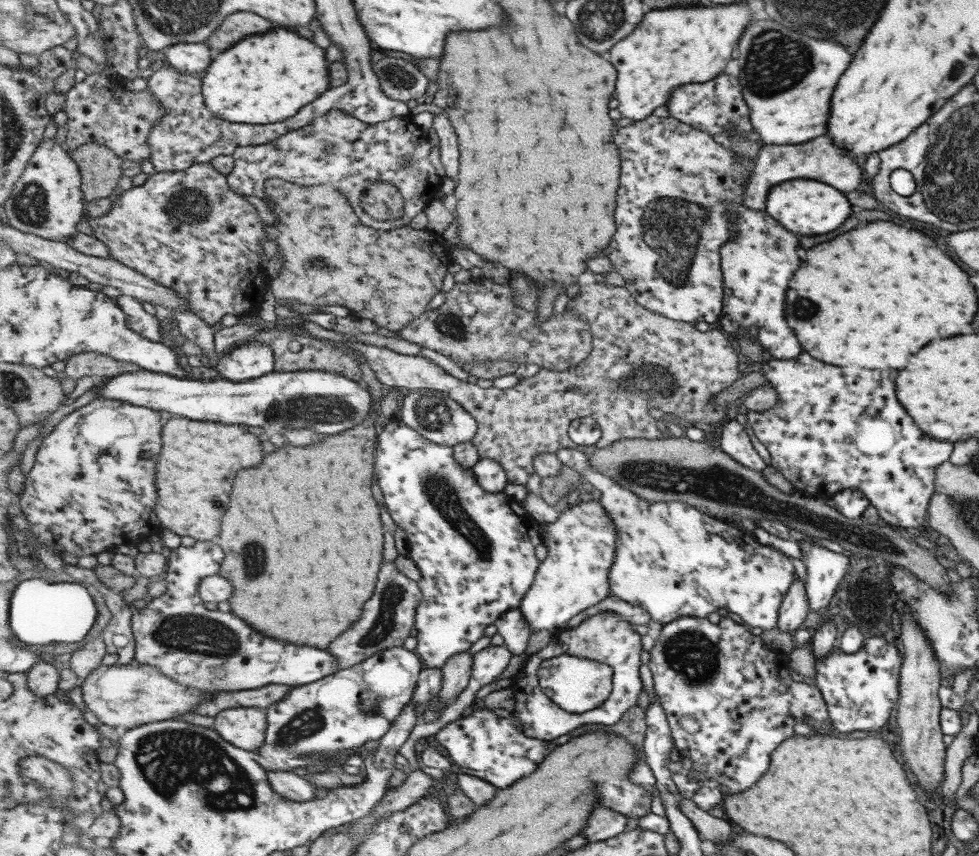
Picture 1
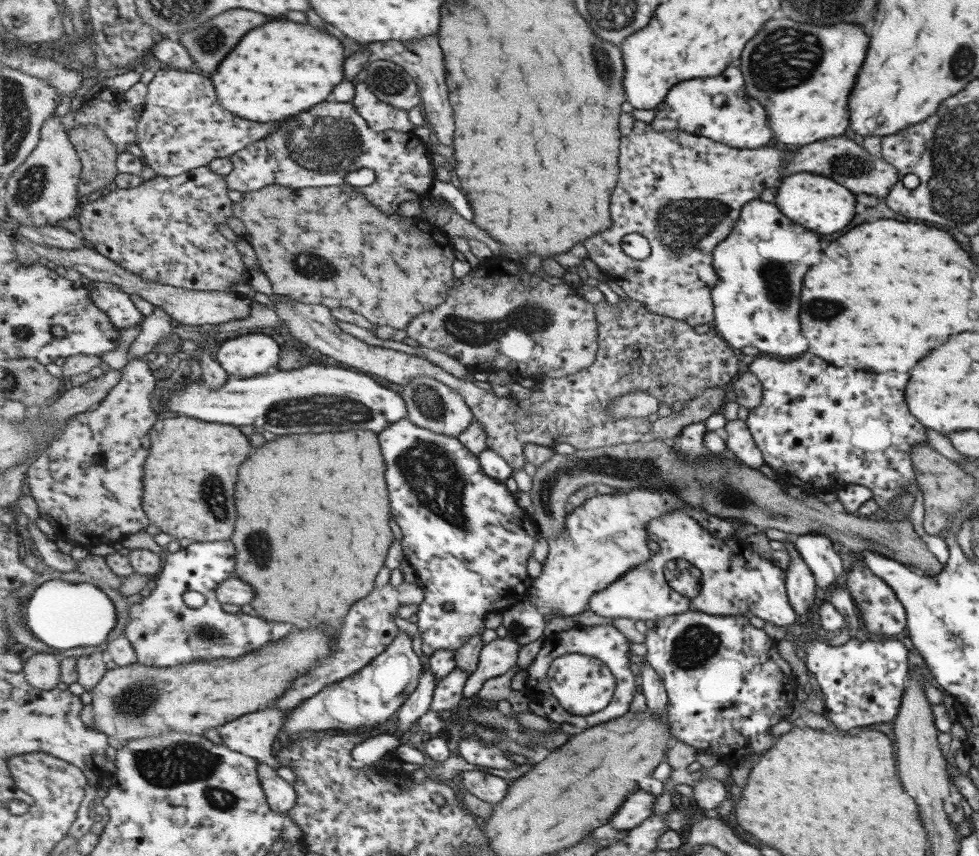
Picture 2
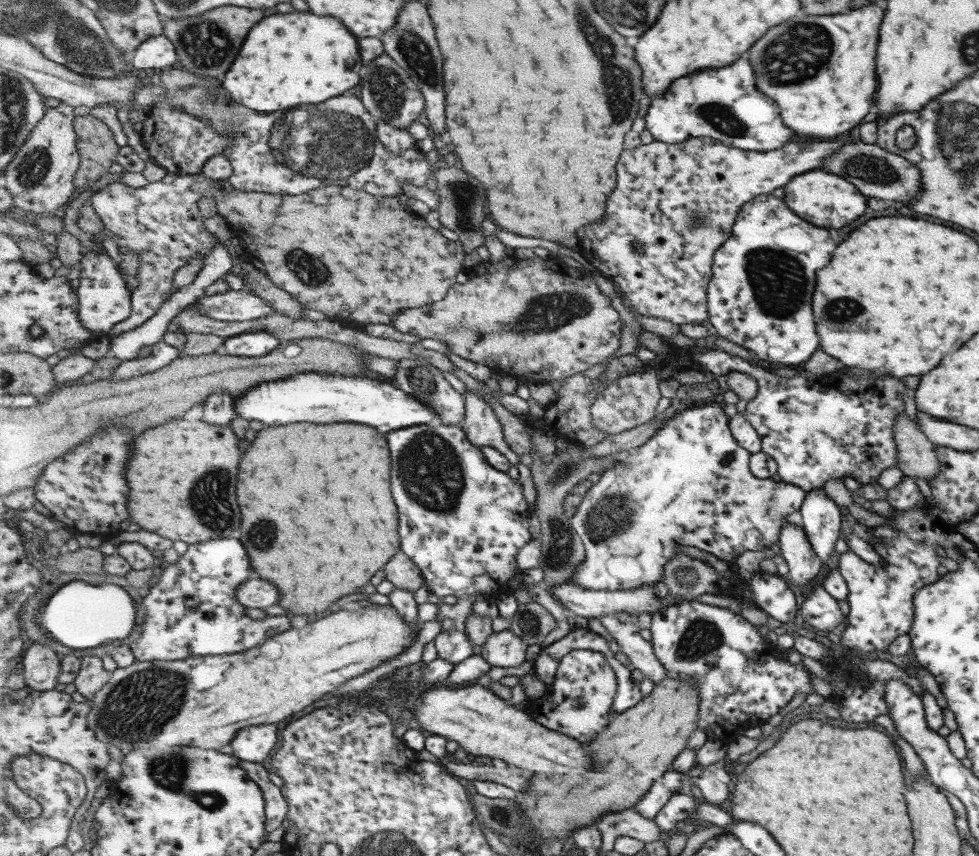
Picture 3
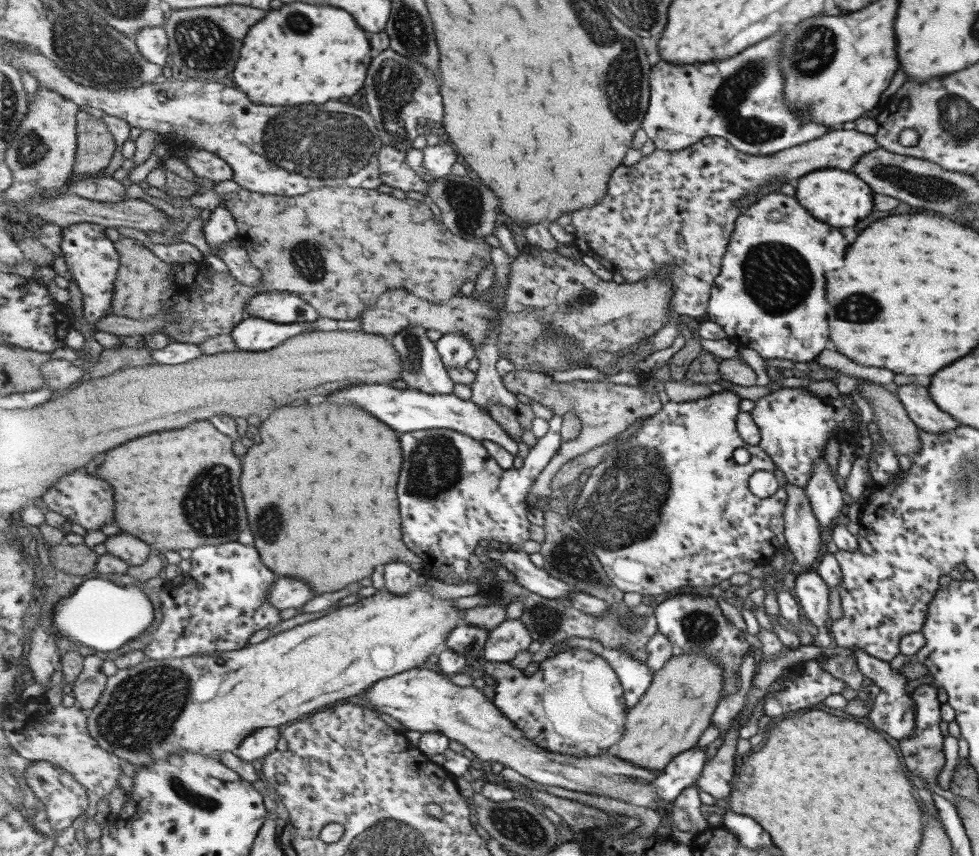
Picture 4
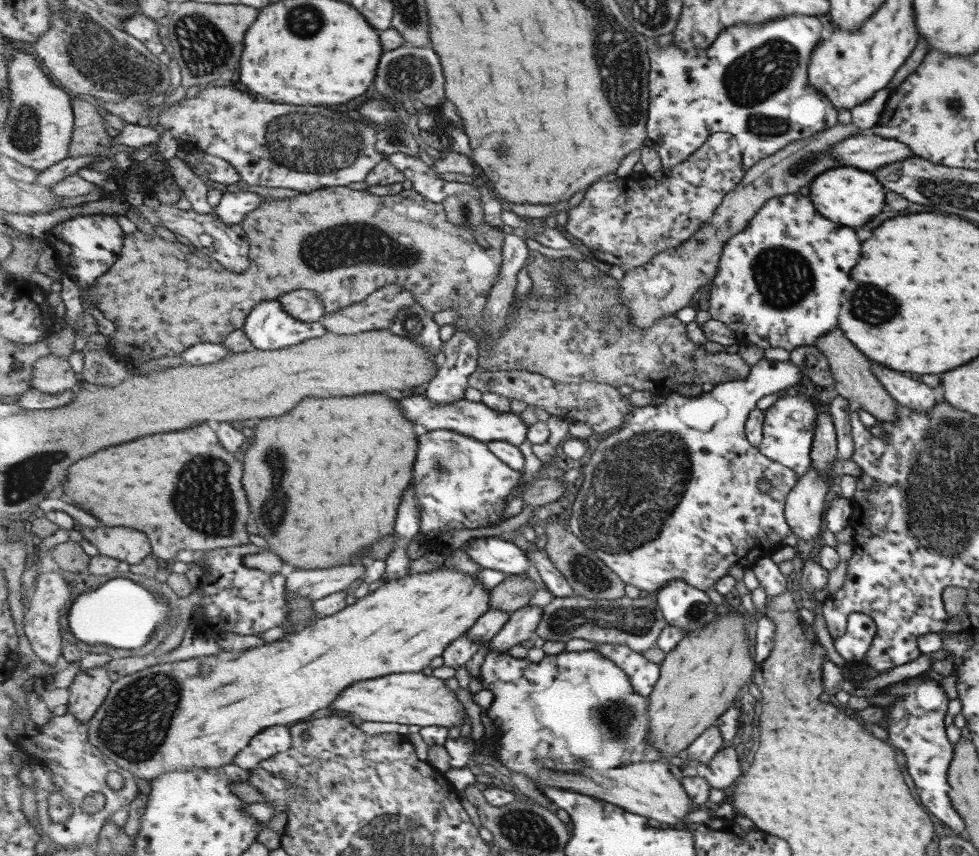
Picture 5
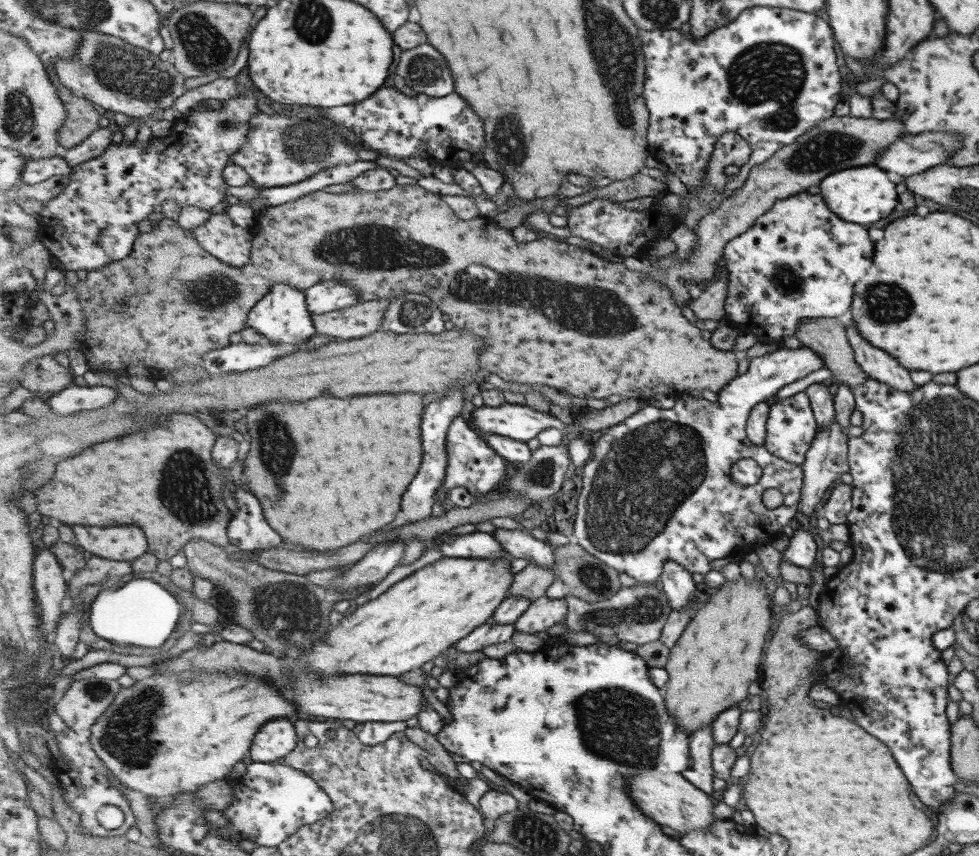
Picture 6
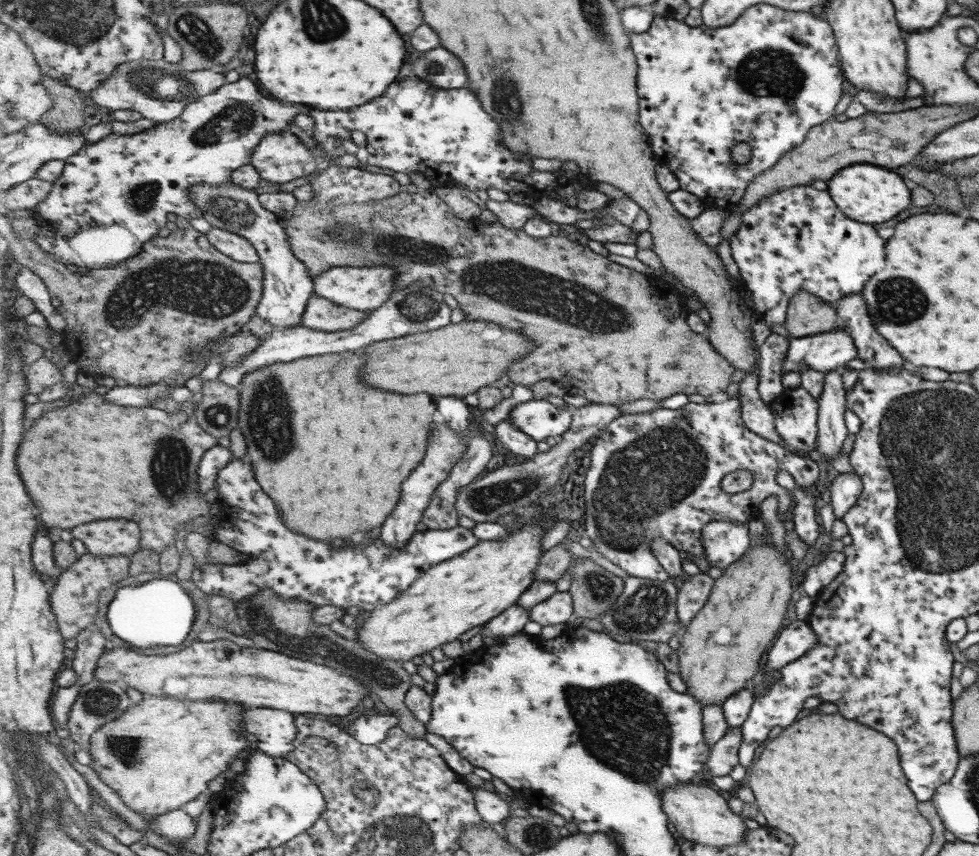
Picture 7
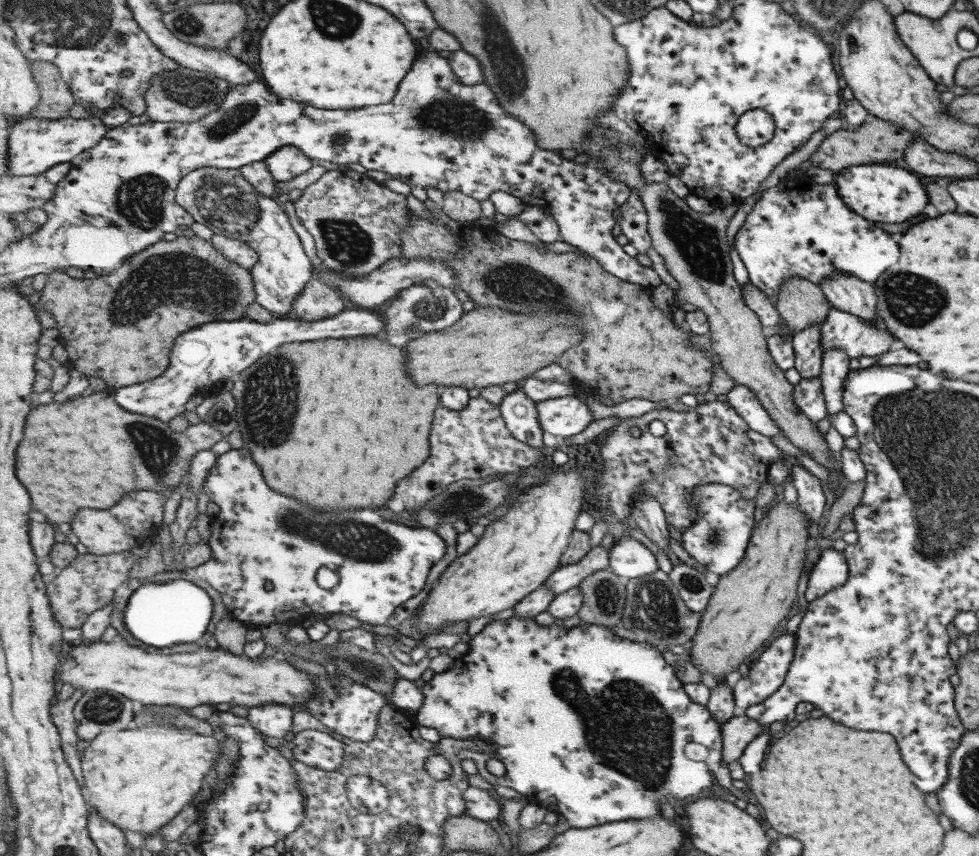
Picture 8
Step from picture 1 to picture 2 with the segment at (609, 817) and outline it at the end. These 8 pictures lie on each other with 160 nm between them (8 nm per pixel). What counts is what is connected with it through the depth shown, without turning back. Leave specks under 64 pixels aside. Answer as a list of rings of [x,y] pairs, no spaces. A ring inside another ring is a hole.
[[[639,789],[621,805],[620,810],[609,824],[620,831],[630,831],[653,815],[655,802],[657,802],[657,795]]]

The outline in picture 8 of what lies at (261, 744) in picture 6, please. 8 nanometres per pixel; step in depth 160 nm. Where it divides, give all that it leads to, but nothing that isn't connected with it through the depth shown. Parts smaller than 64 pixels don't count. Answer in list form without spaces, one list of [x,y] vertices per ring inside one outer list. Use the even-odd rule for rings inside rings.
[[[267,703],[249,707],[246,717],[262,736],[270,738],[265,743],[273,748],[282,745],[283,737],[292,731],[295,711],[286,704]]]

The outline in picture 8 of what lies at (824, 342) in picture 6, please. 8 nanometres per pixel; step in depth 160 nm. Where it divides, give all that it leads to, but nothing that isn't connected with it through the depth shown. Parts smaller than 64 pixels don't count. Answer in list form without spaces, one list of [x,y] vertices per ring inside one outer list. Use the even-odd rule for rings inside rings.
[[[793,275],[781,284],[774,309],[789,328],[789,334],[823,324],[829,304],[818,285]]]

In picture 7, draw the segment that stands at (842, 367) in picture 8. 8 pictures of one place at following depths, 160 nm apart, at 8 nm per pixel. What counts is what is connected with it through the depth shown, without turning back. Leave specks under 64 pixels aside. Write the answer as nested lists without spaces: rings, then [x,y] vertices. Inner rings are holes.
[[[833,369],[824,373],[824,381],[821,392],[818,394],[818,409],[817,409],[817,432],[816,432],[816,442],[815,450],[818,450],[820,454],[823,454],[824,460],[820,462],[825,462],[830,464],[831,459],[837,458],[837,453],[845,440],[845,436],[848,434],[848,430],[844,425],[844,414],[845,408],[845,390],[843,388],[843,383],[841,380],[841,371],[838,369]]]

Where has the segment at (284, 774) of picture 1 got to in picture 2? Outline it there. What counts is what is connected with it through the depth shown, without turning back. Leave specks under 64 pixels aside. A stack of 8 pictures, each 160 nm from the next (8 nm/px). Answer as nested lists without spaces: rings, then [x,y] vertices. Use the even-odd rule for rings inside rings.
[[[259,764],[259,775],[270,807],[277,812],[287,812],[297,804],[298,794],[293,783],[276,773],[277,769],[269,764]]]

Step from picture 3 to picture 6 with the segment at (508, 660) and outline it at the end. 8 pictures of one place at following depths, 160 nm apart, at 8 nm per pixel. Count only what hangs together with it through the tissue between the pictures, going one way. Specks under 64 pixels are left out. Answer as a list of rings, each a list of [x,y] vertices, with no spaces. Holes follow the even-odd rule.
[[[549,596],[534,600],[528,611],[516,622],[516,632],[537,633],[559,624],[569,612],[568,600],[553,599]]]

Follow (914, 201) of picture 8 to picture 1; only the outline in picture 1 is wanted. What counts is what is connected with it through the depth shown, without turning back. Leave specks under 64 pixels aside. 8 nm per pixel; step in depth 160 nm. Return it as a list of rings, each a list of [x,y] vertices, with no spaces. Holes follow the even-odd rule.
[[[787,180],[769,192],[769,204],[765,204],[764,212],[769,212],[769,216],[773,216],[779,224],[785,224],[791,232],[815,236],[839,228],[849,216],[849,202],[839,190],[817,180]]]

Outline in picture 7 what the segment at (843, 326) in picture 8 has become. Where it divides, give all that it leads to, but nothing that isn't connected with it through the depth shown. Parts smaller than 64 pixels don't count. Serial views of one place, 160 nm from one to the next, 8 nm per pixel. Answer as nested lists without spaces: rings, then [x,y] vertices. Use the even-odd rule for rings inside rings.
[[[843,329],[810,337],[789,338],[788,349],[781,367],[782,375],[786,372],[800,374],[804,368],[826,373],[840,369],[853,358],[856,358],[855,345]]]

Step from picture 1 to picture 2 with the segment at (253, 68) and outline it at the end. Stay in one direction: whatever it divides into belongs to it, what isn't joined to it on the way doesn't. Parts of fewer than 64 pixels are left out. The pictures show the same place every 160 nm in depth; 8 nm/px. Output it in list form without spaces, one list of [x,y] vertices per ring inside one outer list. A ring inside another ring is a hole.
[[[269,22],[265,28],[255,28],[241,40],[241,44],[227,56],[215,74],[213,82],[217,84],[217,92],[221,104],[235,112],[241,118],[255,122],[271,122],[271,120],[285,120],[293,114],[307,112],[315,104],[328,102],[327,98],[333,94],[335,86],[341,84],[345,78],[346,46],[339,38],[329,34],[327,30],[315,28],[313,24],[297,24],[297,22]]]

